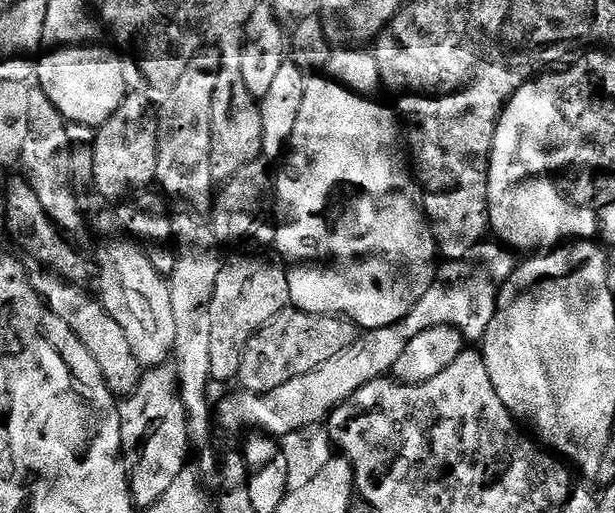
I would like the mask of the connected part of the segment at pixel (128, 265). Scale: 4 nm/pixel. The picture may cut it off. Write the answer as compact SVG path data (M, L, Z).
M113 237L97 249L95 265L99 270L99 281L101 277L99 300L101 306L111 315L111 319L115 319L119 327L123 327L123 335L127 335L127 343L131 343L131 351L135 351L135 359L139 359L142 367L164 365L174 356L175 347L175 311L171 311L169 283L153 266L148 252L140 244L122 237Z

